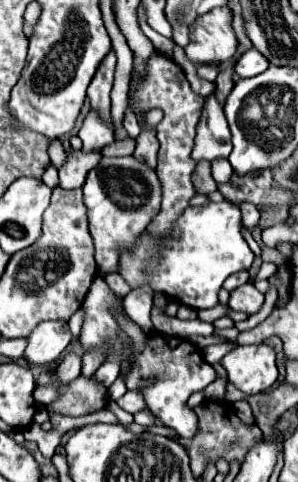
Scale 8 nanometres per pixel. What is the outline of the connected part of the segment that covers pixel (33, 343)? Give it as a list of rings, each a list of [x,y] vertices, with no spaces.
[[[43,322],[31,332],[29,344],[25,350],[25,360],[35,364],[47,364],[53,366],[61,352],[69,346],[73,334],[67,326],[67,322]]]

